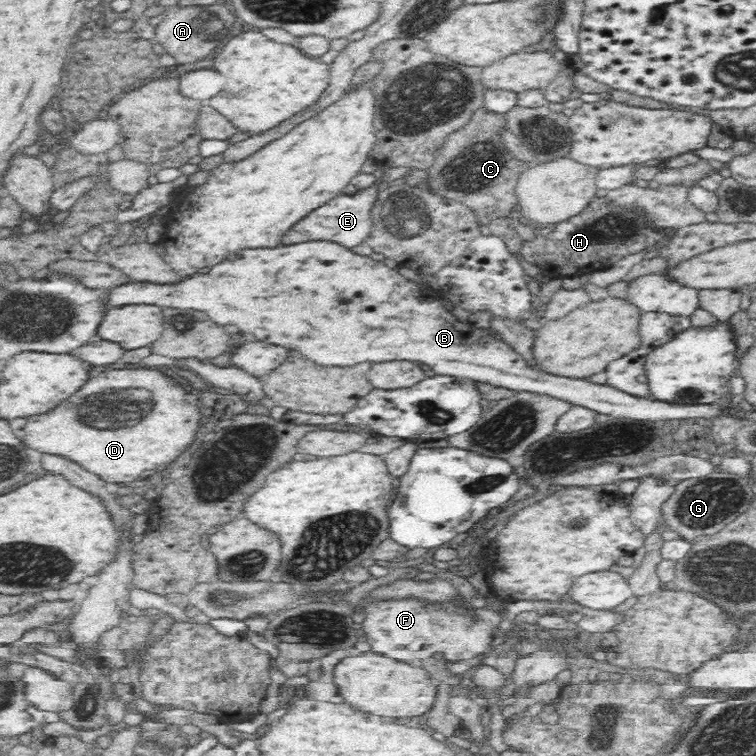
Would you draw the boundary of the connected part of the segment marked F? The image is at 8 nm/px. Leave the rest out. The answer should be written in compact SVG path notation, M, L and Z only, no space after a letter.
M396 599L387 600L386 602L369 602L366 608L364 620L362 620L359 630L360 636L366 640L372 648L372 652L378 652L380 655L387 655L394 660L402 662L412 662L412 660L424 660L436 653L442 653L443 658L450 662L460 662L470 659L481 659L491 650L491 644L494 632L501 621L501 616L491 608L482 607L474 609L473 614L478 619L472 621L470 613L462 613L458 605L430 605L422 603L418 599Z

